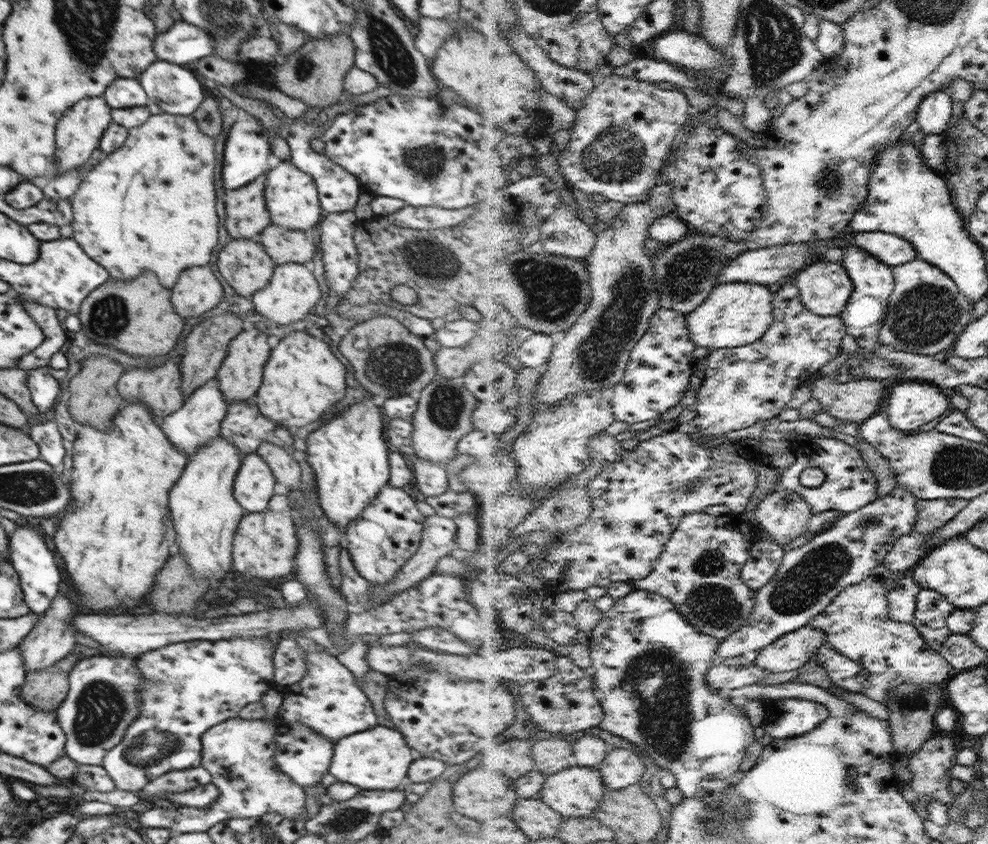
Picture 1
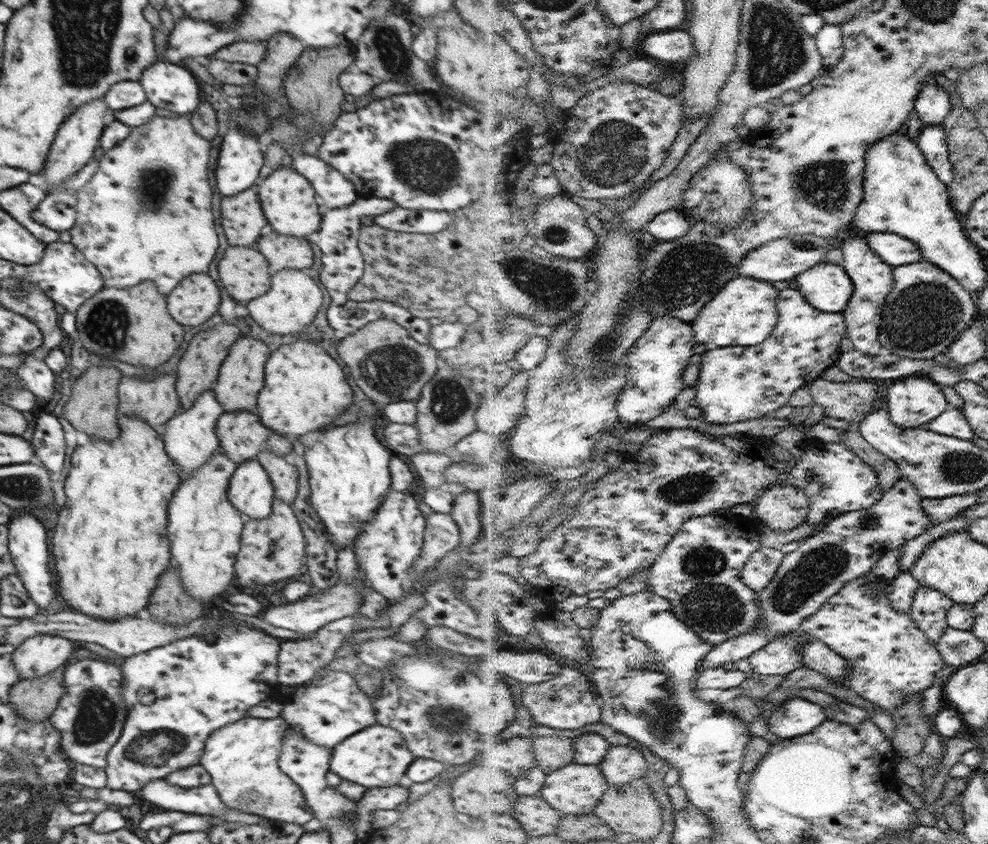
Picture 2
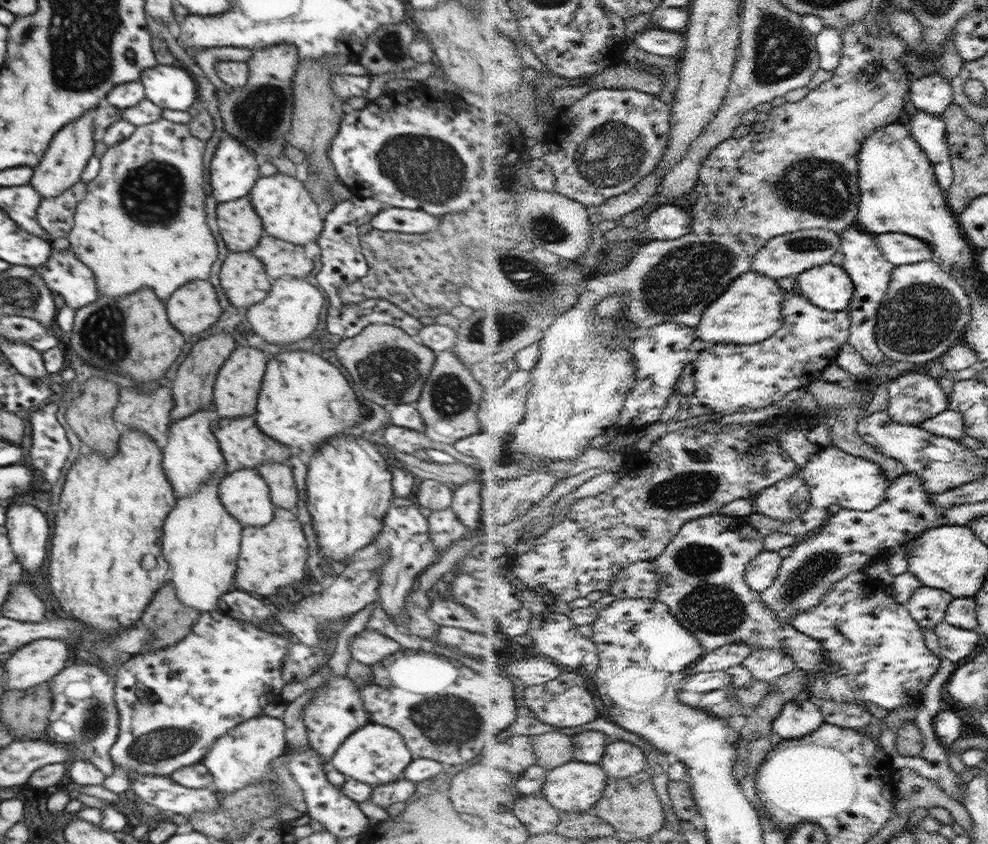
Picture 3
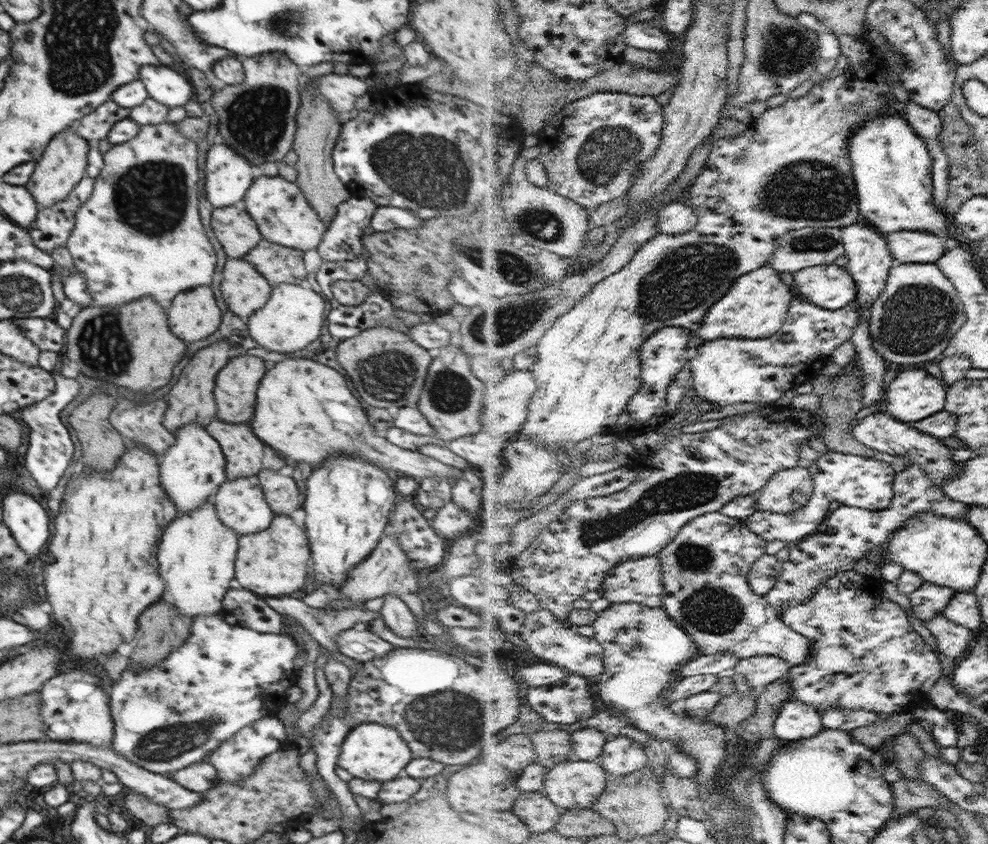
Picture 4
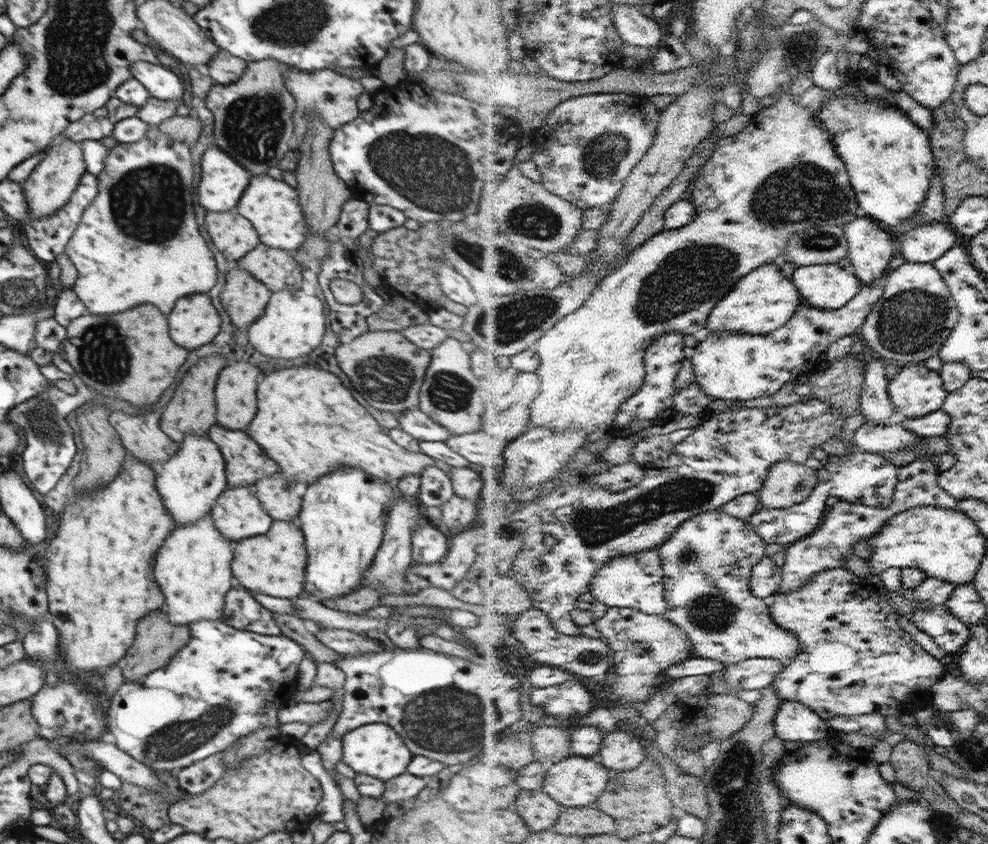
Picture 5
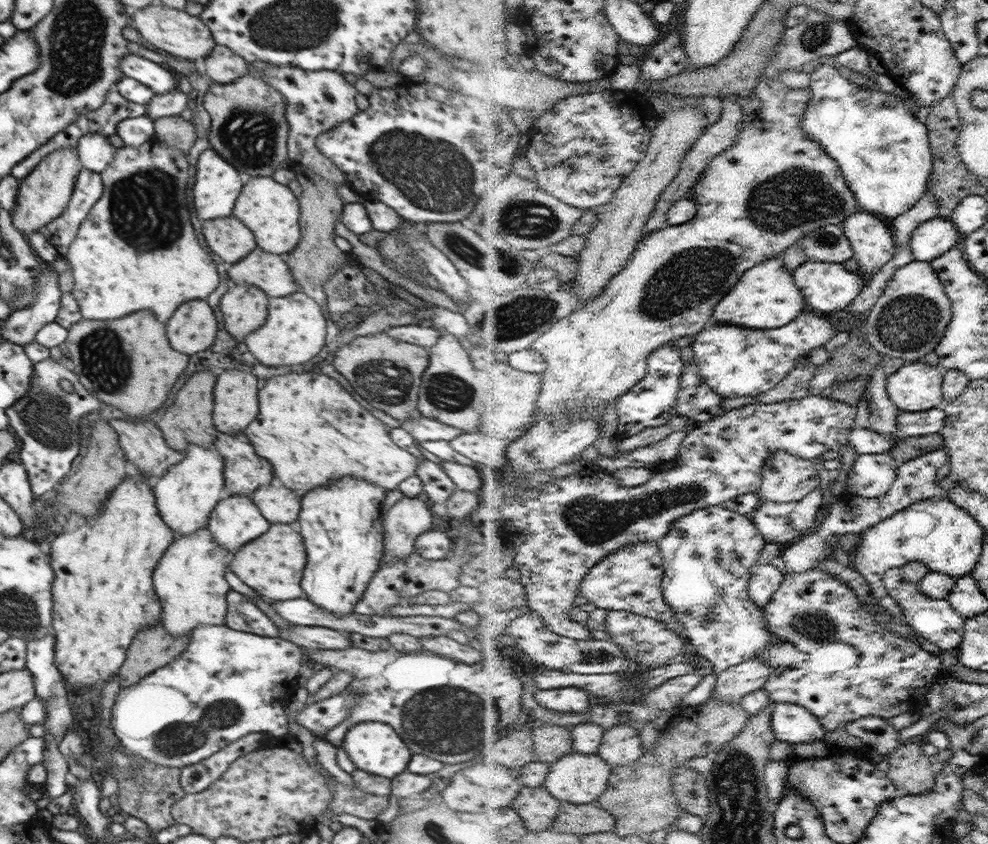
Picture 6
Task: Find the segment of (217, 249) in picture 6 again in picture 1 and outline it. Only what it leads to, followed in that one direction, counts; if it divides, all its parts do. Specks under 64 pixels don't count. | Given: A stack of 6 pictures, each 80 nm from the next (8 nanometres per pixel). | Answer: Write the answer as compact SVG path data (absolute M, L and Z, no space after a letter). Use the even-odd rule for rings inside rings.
M265 175L226 191L224 227L231 239L256 238L270 223L263 191Z

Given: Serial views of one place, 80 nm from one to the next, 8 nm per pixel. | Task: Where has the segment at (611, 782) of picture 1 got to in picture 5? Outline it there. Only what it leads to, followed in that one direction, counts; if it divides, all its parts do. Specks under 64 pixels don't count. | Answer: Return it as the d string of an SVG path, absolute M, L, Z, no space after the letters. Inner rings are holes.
M626 730L605 733L598 756L607 768L617 772L635 770L646 758L640 737Z

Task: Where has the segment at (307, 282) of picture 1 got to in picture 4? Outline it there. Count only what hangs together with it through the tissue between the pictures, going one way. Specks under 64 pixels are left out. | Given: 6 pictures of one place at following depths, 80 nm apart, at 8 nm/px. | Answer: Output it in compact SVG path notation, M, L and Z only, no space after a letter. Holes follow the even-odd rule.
M281 283L271 288L263 307L245 319L249 336L265 350L291 354L313 342L323 322L323 298L303 284Z

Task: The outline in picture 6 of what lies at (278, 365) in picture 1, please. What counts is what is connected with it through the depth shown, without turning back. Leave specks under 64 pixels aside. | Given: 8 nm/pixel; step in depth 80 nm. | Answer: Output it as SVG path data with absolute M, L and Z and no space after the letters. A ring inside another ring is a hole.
M313 372L271 376L260 382L257 399L259 414L245 427L243 435L249 438L255 455L265 458L273 466L273 476L293 492L307 492L341 476L359 477L377 487L393 490L399 482L415 475L416 466L421 460L393 444L388 434L389 428L363 410L333 378Z

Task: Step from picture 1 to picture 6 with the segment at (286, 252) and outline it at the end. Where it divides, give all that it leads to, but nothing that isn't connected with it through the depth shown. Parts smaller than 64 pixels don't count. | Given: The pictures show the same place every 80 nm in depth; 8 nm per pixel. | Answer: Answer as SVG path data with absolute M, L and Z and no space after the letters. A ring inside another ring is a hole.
M260 248L250 250L241 260L234 262L226 269L229 280L233 283L251 285L260 288L269 299L287 296L288 294L301 290L295 284L294 277L291 276L288 264L281 259L280 255L261 251Z

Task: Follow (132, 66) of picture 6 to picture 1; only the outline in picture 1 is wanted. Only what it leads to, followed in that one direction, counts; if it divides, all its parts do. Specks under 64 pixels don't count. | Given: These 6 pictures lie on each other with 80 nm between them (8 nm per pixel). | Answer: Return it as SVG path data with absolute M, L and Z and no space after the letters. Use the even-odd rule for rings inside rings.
M155 59L144 71L139 73L136 81L145 91L149 102L157 104L163 113L187 116L201 104L206 96L206 84L196 77L194 72L179 68L177 64L167 64Z

